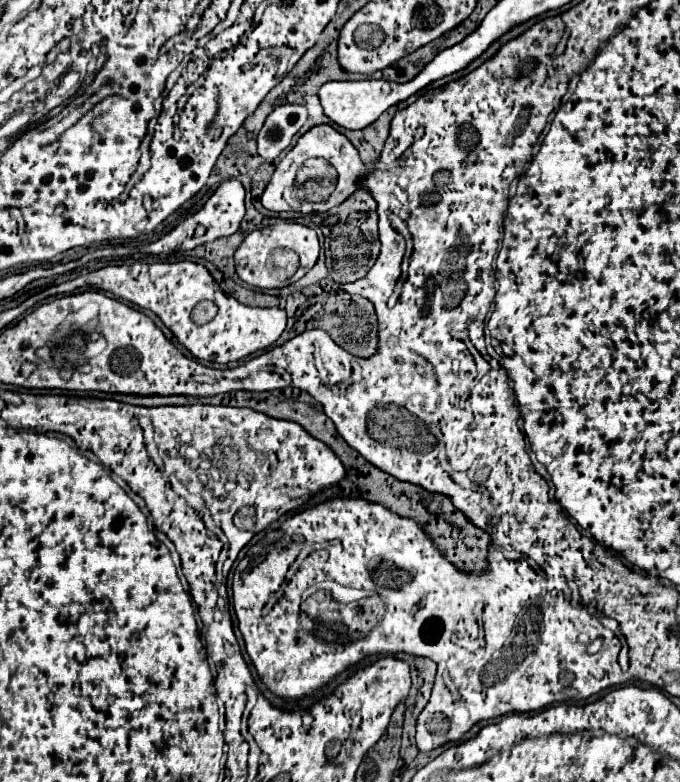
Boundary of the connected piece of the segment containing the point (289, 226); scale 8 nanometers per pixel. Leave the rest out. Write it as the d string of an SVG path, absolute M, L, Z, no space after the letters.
M278 221L276 225L268 225L260 231L252 231L246 235L246 239L242 241L242 245L238 247L234 261L236 261L236 273L238 277L252 285L252 287L262 287L266 289L266 259L268 255L278 249L278 247L288 247L294 249L298 253L298 257L306 257L306 253L310 251L310 261L318 261L318 253L320 253L320 243L318 243L318 235L314 229L300 225L300 223L292 223L292 221Z

